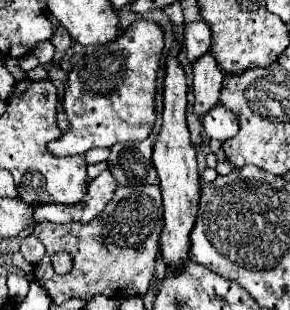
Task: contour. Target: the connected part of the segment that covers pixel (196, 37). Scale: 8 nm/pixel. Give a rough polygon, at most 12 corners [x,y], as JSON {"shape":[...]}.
{"shape":[[202,19],[188,23],[184,47],[190,63],[210,51],[210,29]]}

